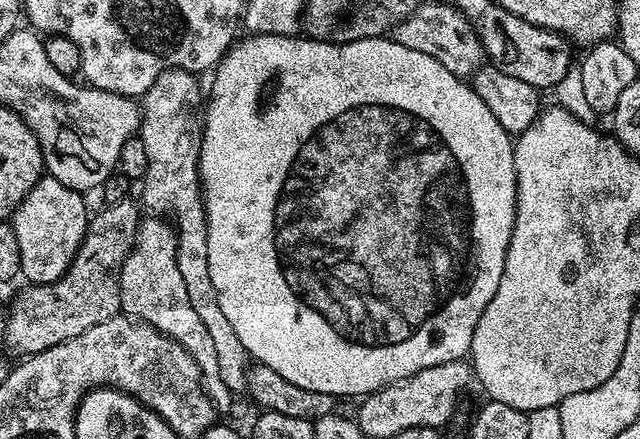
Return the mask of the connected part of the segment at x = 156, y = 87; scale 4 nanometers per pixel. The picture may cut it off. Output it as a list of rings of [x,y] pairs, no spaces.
[[[165,69],[140,98],[140,136],[148,155],[146,175],[140,185],[140,205],[147,214],[172,222],[174,232],[178,235],[176,263],[180,267],[180,276],[184,279],[184,288],[188,290],[192,308],[196,315],[200,315],[200,323],[204,323],[214,344],[220,379],[224,379],[231,394],[242,395],[246,393],[246,374],[252,358],[246,352],[244,343],[236,339],[236,331],[232,331],[232,323],[228,323],[224,311],[220,311],[220,299],[216,299],[216,287],[212,287],[208,271],[208,223],[206,205],[202,201],[202,182],[198,175],[204,124],[204,89],[198,86],[198,81],[199,78],[187,69]]]

